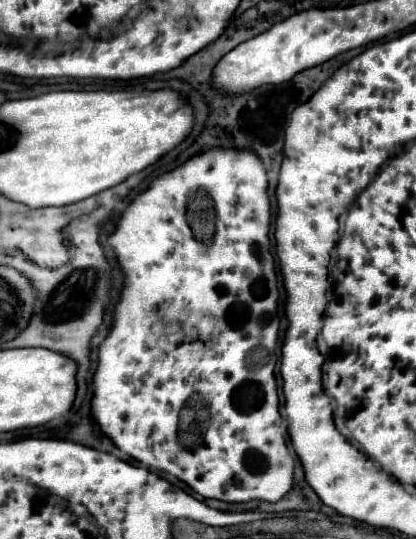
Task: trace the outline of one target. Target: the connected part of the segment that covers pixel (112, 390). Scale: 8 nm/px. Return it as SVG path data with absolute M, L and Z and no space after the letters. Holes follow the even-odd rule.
M210 149L194 155L178 169L154 179L152 185L124 209L122 221L118 223L114 235L110 237L110 243L114 245L118 261L126 275L126 287L122 291L122 301L116 307L114 327L110 335L102 341L98 351L92 415L96 417L96 421L102 417L102 421L98 421L100 429L116 443L118 449L138 459L138 462L140 461L151 472L172 473L202 497L220 499L228 503L246 503L252 499L274 503L292 489L292 473L294 473L294 457L290 455L284 441L284 433L288 433L288 419L286 414L279 412L280 402L274 379L274 365L276 365L274 349L278 341L278 327L280 327L279 340L283 341L288 328L288 319L284 307L278 307L278 304L284 303L286 294L279 302L274 257L270 253L270 241L268 241L270 201L266 195L266 187L268 187L266 169L264 165L260 165L260 159L254 153L236 151L236 149ZM188 327L192 327L196 341L186 341L184 333Z

